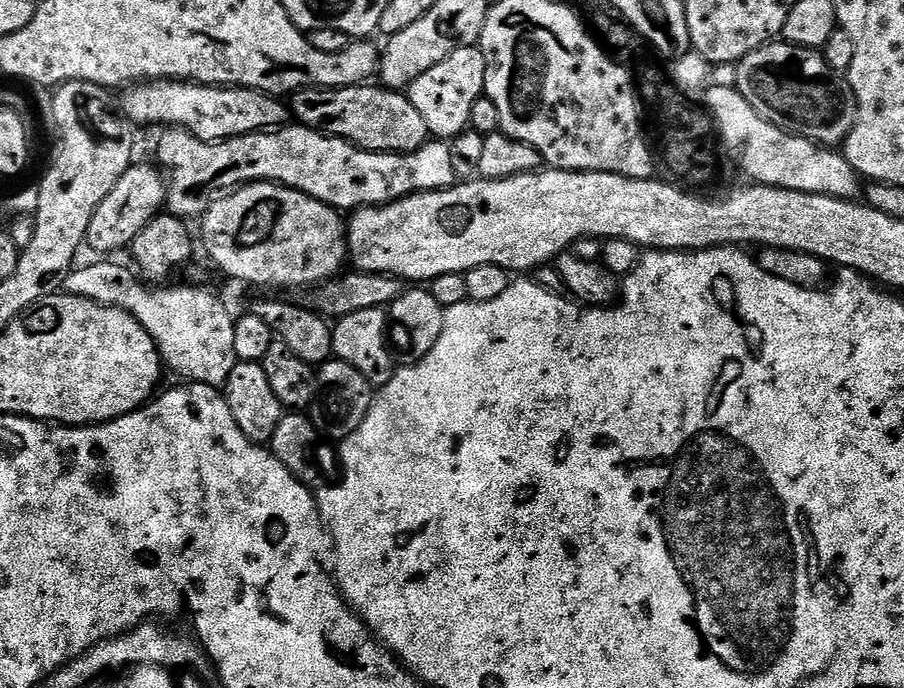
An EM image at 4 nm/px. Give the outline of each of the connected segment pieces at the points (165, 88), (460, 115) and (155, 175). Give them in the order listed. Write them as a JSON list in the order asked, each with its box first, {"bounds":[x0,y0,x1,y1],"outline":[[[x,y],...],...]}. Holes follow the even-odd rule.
[{"bounds":[123,80,290,140],"outline":[[[154,80],[131,85],[123,93],[123,115],[133,125],[160,124],[192,132],[200,140],[228,140],[252,132],[275,132],[290,120],[290,108],[281,97],[249,88],[229,88],[183,80]]]},{"bounds":[406,46,486,142],"outline":[[[461,46],[442,58],[438,66],[430,66],[426,74],[418,74],[418,78],[408,85],[406,95],[414,110],[422,114],[429,137],[447,142],[469,131],[472,123],[470,110],[474,110],[474,102],[484,96],[485,82],[486,58],[480,53],[479,47]]]},{"bounds":[87,163,166,254],"outline":[[[133,163],[132,167],[118,178],[114,190],[102,198],[98,210],[94,210],[94,218],[90,218],[88,227],[87,247],[93,248],[96,254],[116,254],[119,248],[127,249],[134,238],[153,218],[165,207],[166,185],[159,167],[151,163]],[[152,167],[152,168],[151,168]]]}]

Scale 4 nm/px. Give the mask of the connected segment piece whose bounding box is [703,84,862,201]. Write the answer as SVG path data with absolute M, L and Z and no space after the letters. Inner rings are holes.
M720 84L703 93L703 103L710 113L718 133L719 143L736 159L736 164L749 176L749 181L766 184L769 188L785 188L795 192L809 192L819 196L833 196L839 200L855 201L861 195L862 180L839 151L828 146L813 144L811 140L784 132L766 122L742 98L734 86ZM708 103L708 104L707 104ZM861 184L861 188L860 188Z

